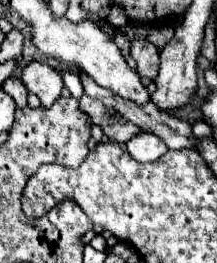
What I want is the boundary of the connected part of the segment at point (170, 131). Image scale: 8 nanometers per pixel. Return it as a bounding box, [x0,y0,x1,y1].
[81,74,197,150]

